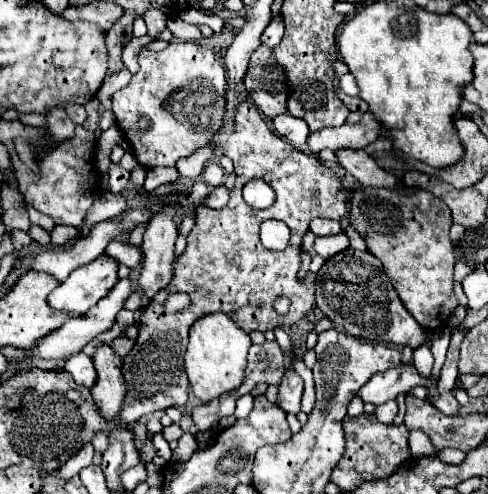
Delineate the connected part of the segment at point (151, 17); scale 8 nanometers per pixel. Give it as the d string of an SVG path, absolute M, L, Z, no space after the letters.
M153 8L153 10L149 10L149 12L143 16L143 20L145 20L145 24L147 24L147 36L151 36L153 40L157 40L159 34L165 30L167 16L165 16L161 10Z

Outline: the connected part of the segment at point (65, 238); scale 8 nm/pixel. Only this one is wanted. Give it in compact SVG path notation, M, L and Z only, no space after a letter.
M57 225L51 235L51 245L60 247L73 243L73 240L81 236L81 232L78 228L66 225Z

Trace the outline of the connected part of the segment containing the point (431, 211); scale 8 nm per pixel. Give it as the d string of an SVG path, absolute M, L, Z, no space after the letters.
M361 186L349 196L349 222L363 240L367 238L367 250L381 260L403 306L419 326L429 332L445 326L459 304L453 294L455 258L449 238L453 220L445 202L427 190L403 196L385 188Z

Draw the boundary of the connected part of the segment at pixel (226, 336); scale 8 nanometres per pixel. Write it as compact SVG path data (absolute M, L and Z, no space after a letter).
M207 314L199 318L189 332L189 344L185 352L185 370L193 394L201 402L211 402L229 390L235 390L243 382L243 366L247 364L247 350L251 346L249 334L245 334L229 316Z

